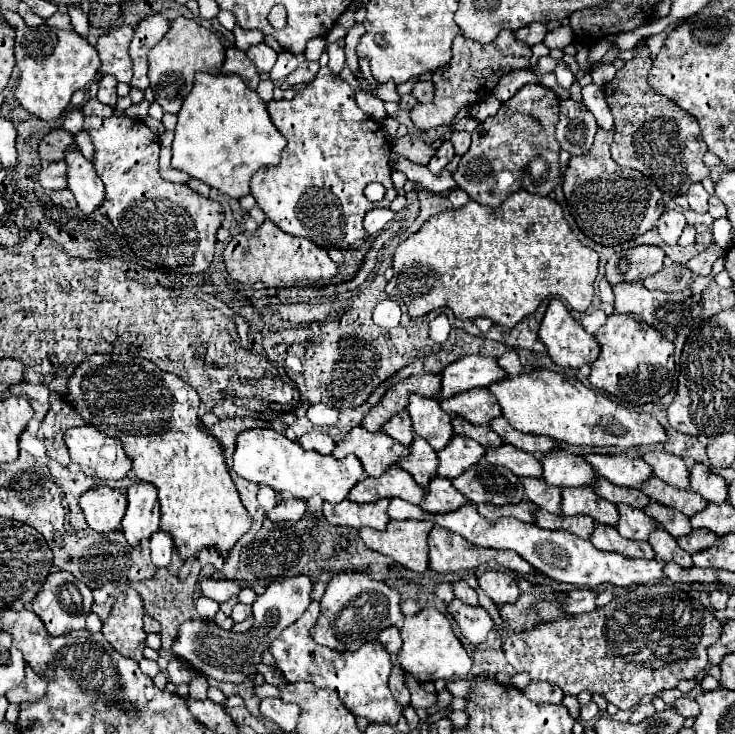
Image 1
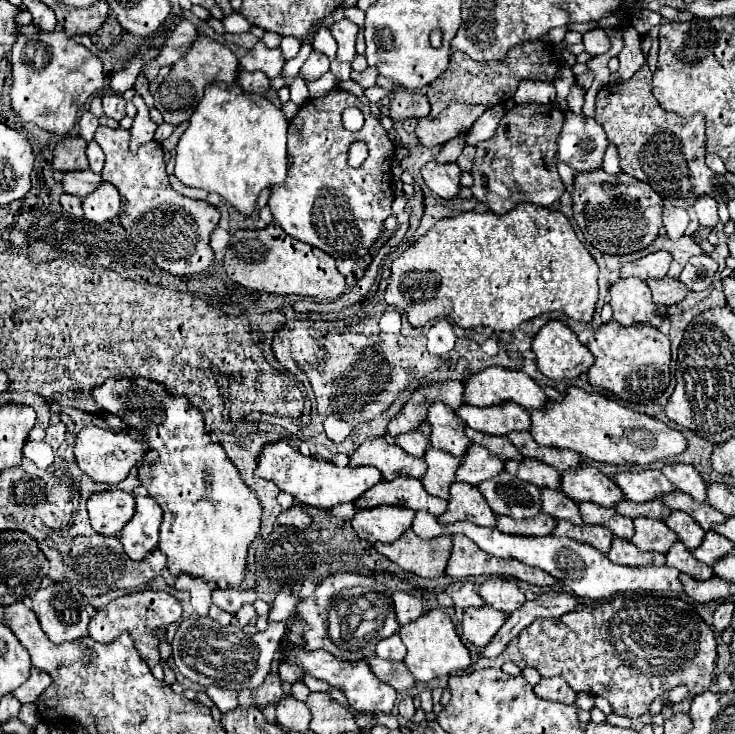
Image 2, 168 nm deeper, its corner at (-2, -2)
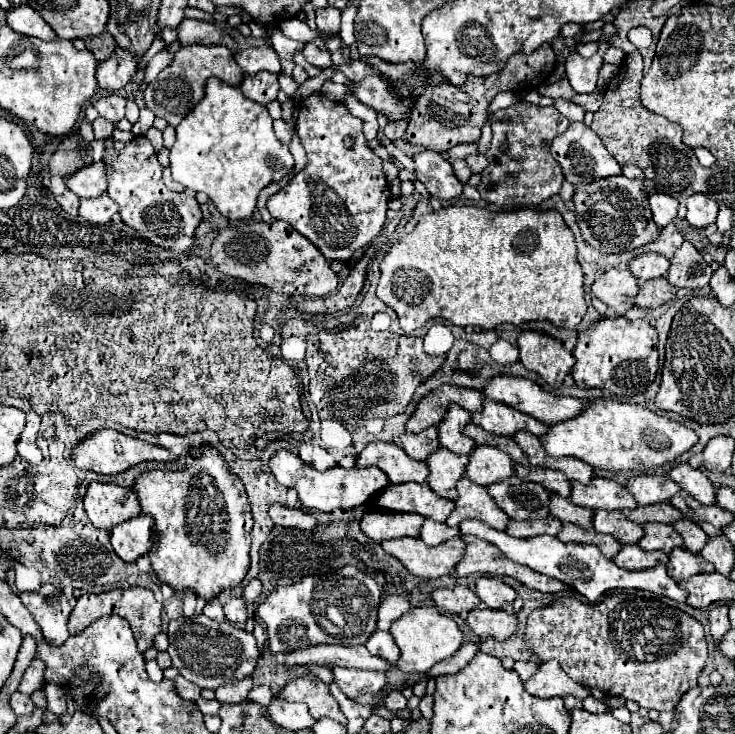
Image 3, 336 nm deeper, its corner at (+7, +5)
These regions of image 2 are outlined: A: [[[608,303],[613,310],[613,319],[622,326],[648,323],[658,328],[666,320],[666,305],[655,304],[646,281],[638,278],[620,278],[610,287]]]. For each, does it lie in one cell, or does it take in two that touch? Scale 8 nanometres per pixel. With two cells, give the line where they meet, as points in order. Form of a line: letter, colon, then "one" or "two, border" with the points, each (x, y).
A: one

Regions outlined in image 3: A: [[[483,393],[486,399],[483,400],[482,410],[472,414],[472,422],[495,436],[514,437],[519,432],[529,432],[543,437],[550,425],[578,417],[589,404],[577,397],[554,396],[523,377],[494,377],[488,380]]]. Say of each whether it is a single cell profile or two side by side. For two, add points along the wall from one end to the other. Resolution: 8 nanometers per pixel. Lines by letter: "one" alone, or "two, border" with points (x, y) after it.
A: two, border (486, 398), (504, 402), (513, 408), (536, 417), (548, 426)

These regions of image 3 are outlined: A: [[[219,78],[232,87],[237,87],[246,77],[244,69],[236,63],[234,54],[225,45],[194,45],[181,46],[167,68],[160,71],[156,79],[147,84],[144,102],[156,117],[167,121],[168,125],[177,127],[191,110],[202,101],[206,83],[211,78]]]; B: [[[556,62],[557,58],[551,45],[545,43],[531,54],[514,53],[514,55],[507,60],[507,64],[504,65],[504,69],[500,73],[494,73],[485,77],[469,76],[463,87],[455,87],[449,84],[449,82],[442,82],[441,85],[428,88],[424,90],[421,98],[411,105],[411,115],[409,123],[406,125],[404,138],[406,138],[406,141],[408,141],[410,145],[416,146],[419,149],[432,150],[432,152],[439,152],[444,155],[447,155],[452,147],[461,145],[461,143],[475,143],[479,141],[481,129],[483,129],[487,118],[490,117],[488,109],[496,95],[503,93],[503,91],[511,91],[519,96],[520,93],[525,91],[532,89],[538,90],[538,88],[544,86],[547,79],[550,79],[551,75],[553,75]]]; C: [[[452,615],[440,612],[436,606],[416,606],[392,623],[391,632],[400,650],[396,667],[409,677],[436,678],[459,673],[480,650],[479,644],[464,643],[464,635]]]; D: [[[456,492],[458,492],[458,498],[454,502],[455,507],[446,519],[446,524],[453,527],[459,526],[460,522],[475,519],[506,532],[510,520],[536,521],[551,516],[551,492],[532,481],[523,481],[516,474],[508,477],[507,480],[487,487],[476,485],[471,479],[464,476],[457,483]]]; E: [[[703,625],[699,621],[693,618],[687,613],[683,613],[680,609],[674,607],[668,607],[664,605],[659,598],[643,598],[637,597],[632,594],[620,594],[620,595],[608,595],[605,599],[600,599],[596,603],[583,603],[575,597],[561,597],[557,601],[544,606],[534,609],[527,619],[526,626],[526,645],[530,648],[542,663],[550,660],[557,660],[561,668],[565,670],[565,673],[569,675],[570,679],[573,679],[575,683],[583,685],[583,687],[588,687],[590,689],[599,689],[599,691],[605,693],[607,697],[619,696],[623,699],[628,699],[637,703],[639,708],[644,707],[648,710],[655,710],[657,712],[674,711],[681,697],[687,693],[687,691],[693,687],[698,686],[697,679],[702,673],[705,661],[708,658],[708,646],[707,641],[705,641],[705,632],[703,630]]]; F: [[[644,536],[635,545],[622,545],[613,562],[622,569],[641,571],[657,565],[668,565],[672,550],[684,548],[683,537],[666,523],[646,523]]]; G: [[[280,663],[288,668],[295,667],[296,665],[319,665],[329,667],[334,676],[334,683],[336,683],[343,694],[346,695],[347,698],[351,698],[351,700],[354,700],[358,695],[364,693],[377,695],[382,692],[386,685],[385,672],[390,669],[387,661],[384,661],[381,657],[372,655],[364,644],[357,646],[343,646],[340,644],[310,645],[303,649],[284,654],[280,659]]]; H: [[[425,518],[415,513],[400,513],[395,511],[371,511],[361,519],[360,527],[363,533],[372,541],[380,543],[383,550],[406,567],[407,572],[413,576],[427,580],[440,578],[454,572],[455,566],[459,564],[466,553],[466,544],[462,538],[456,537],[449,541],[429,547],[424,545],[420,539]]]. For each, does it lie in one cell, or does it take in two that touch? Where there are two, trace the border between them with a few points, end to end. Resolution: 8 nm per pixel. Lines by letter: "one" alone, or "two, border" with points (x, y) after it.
A: one
B: one
C: two, border (464, 643), (455, 652), (439, 660), (425, 676)
D: two, border (487, 487), (487, 492), (494, 502), (510, 519)
E: one
F: two, border (637, 544), (644, 550), (662, 550), (668, 556)
G: two, border (331, 669), (334, 666), (343, 666), (384, 672)
H: two, border (419, 538), (402, 536), (383, 540), (380, 543)

